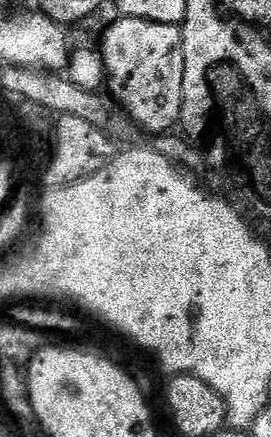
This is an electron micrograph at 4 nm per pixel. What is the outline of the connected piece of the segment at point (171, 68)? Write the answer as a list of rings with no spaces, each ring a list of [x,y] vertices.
[[[122,16],[102,36],[100,59],[104,69],[104,84],[113,103],[119,104],[121,111],[129,116],[135,129],[166,134],[182,119],[182,99],[184,98],[184,50],[182,49],[182,29],[176,24],[148,22],[144,18]]]

